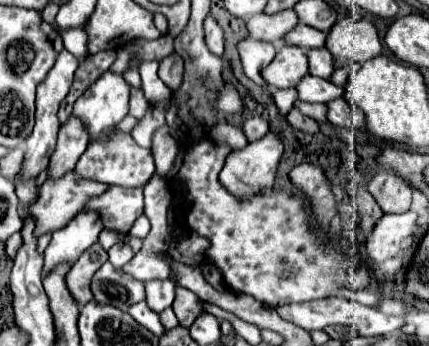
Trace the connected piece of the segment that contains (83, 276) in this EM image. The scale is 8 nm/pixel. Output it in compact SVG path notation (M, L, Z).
M93 244L91 248L87 248L81 258L73 264L73 268L67 272L65 276L65 284L67 290L71 292L71 296L75 298L75 302L79 302L79 308L85 306L93 296L89 290L91 284L91 276L107 262L107 252L99 246Z

